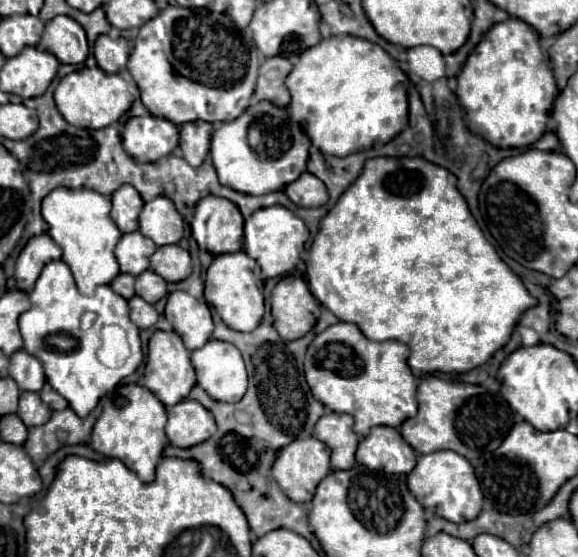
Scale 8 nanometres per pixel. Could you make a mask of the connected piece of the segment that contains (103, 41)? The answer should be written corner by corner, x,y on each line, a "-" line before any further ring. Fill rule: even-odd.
99,35
95,41
95,59
97,65
107,73
117,73
125,69
127,57
129,57
129,43
119,39
109,39
109,35

